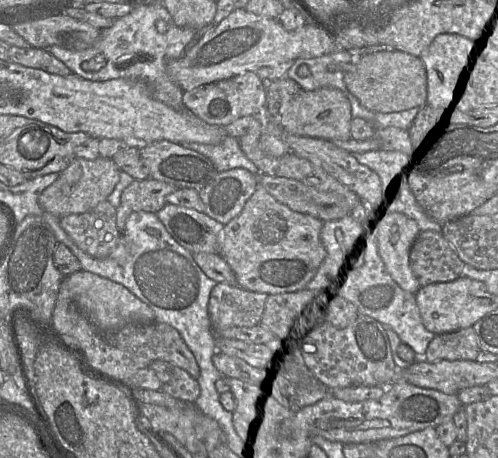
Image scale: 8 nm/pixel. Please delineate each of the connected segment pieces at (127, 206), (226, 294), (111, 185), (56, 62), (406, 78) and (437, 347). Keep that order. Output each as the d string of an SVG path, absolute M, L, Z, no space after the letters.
M153 178L134 179L122 191L120 204L116 208L116 224L120 233L124 232L127 218L132 212L156 214L167 203L166 197L176 189L178 188L171 184Z
M216 282L212 288L208 315L214 332L230 327L258 325L267 295L237 285Z
M101 156L94 160L75 157L68 167L59 173L58 179L39 195L39 205L59 218L87 212L107 200L119 182L120 172L112 159Z
M11 46L8 51L9 61L43 70L56 75L69 75L72 71L57 57L51 54L48 49L29 47L20 48Z
M390 48L354 53L354 69L344 74L347 90L374 113L392 113L426 104L426 71L419 57Z
M473 327L454 332L438 334L430 342L425 360L472 360L475 361L481 351L478 336Z

